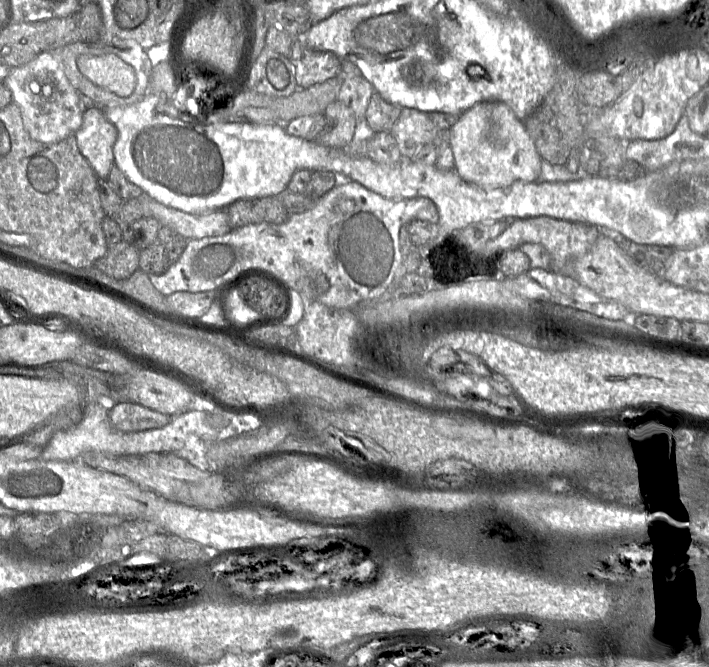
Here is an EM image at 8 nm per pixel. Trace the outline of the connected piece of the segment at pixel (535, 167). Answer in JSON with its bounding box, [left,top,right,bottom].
[445,102,590,190]

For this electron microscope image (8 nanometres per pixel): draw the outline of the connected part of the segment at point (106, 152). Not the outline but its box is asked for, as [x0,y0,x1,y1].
[74,107,118,179]

